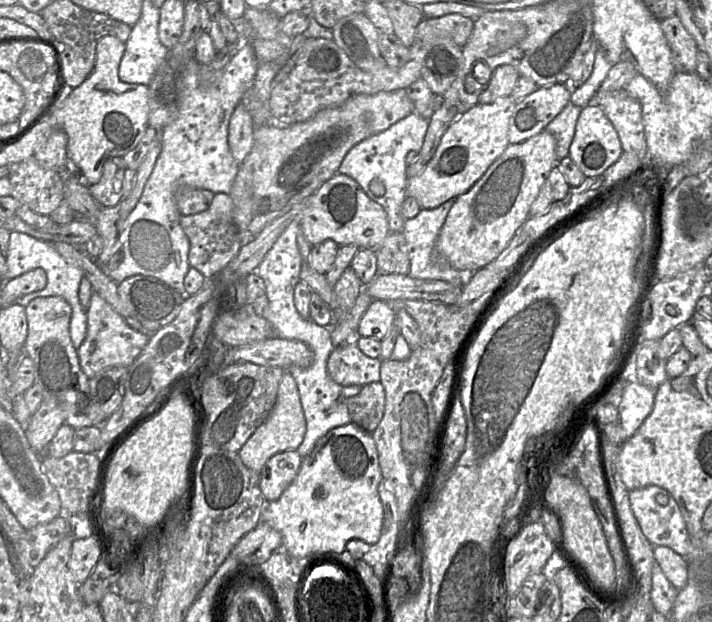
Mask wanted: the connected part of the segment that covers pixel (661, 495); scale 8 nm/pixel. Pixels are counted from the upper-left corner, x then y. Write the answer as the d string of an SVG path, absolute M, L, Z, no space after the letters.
M649 485L629 491L629 501L638 524L653 546L667 546L682 557L688 557L690 540L685 520L672 495L662 487Z

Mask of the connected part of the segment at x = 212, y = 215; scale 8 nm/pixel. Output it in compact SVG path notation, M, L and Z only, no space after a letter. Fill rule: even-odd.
M215 194L207 210L189 216L182 215L180 225L190 243L189 265L198 270L207 280L215 279L238 255L242 247L233 220L233 201L229 194Z

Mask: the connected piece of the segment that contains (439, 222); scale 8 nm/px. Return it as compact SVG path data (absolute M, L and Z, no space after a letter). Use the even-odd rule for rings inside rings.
M450 199L434 209L421 209L414 218L405 220L402 233L406 239L410 258L410 272L408 276L411 278L441 280L458 285L465 285L471 278L473 272L454 269L439 256L435 248L438 235L454 201L455 199Z

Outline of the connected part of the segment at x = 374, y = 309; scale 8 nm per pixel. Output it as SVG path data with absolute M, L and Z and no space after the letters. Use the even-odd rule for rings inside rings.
M373 300L364 313L358 327L362 337L382 341L395 325L395 311L384 300Z

